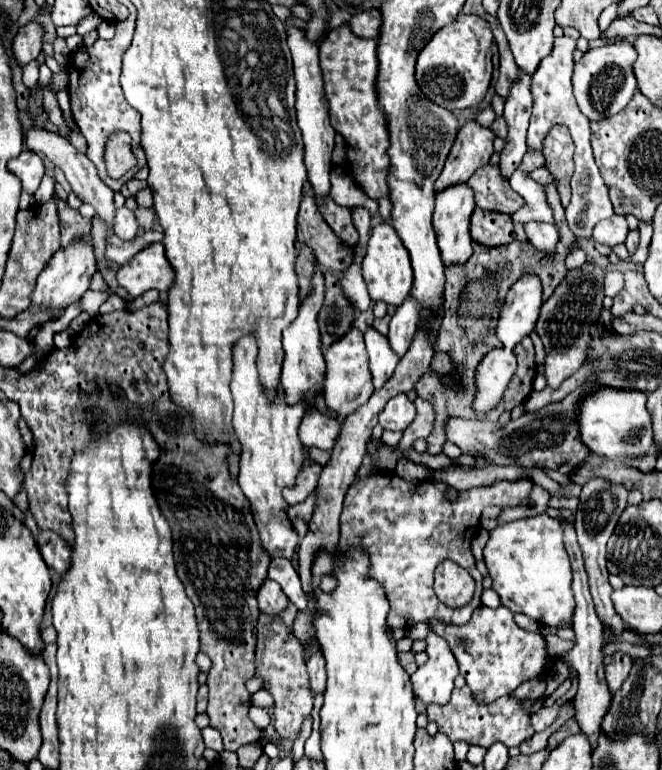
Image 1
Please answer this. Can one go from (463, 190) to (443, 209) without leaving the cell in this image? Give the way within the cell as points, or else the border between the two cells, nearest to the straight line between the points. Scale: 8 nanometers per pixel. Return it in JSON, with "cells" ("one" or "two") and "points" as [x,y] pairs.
{"cells":"one","points":[[452,200]]}

